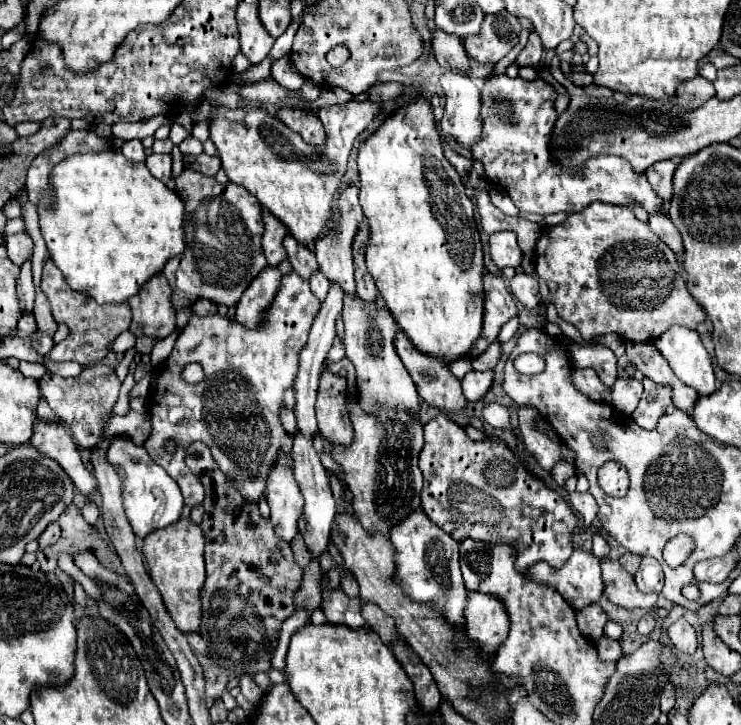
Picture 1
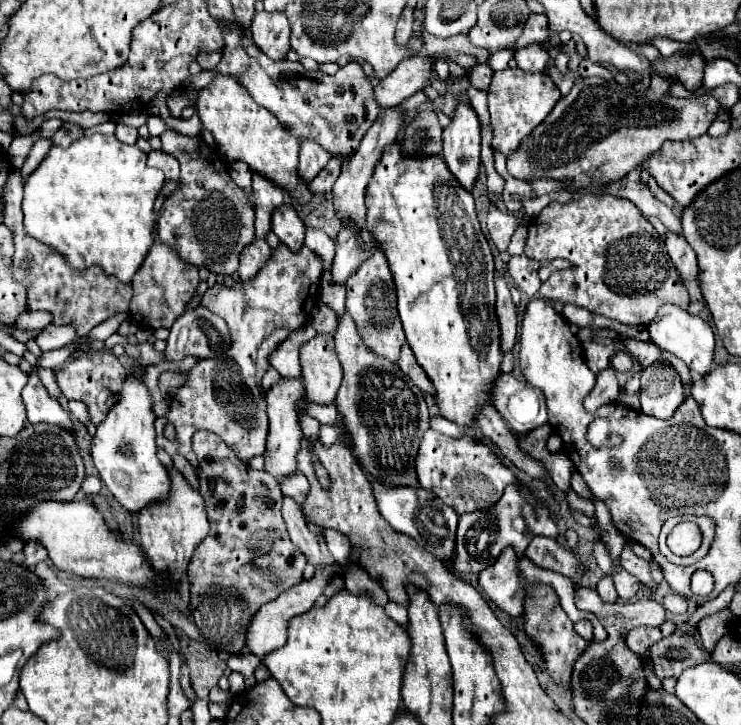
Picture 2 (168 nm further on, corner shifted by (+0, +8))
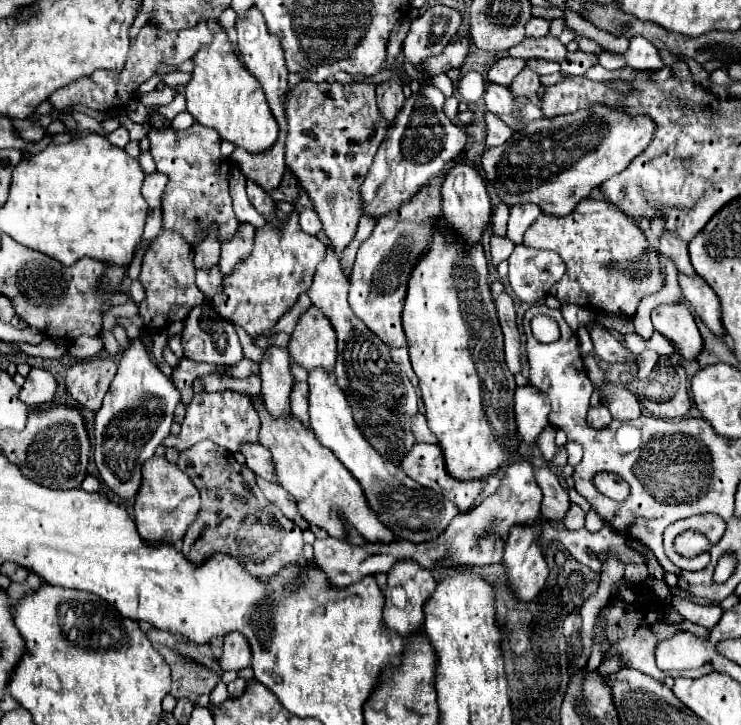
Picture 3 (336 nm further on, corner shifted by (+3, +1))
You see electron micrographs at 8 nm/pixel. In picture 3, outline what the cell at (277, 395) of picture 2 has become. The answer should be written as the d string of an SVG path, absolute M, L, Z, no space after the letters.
M266 348L260 364L262 400L266 412L276 418L290 416L290 392L296 378L290 372L290 356L286 348Z

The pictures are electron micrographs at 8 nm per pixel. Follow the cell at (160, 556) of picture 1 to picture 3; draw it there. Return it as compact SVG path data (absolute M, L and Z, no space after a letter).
M150 458L142 466L142 488L134 502L134 520L138 534L146 544L170 544L176 546L182 536L186 536L186 528L196 520L200 508L200 496L190 478L170 464L166 458Z

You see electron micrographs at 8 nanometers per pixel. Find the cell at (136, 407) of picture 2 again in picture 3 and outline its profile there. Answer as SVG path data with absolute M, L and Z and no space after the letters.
M140 340L130 342L130 348L122 352L118 372L110 384L110 390L104 398L102 408L96 412L94 420L94 462L102 476L102 482L122 500L130 502L136 498L138 488L142 484L142 464L154 456L154 450L160 446L160 442L170 434L172 426L172 414L176 404L180 402L180 392L172 384L168 376L164 376L148 358L144 346Z

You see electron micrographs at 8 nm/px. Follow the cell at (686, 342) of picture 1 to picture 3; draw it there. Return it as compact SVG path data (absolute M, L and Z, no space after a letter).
M686 304L658 306L652 310L654 330L668 338L682 360L696 362L704 350L704 340L698 332L694 316Z

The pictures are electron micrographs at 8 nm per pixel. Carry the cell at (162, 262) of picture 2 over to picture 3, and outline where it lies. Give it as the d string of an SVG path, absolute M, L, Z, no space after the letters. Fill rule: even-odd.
M162 230L150 244L150 248L144 256L144 262L142 262L140 278L138 278L146 290L146 298L140 302L138 308L140 308L140 316L144 320L144 326L148 330L164 330L172 322L184 320L194 306L204 302L204 294L198 290L198 286L194 282L196 268L194 268L192 260L194 260L194 250L190 250L190 246L176 232ZM152 272L164 272L164 274L160 280L154 282Z

